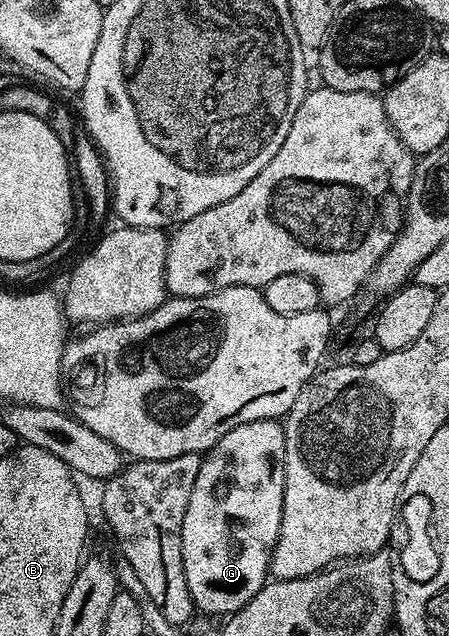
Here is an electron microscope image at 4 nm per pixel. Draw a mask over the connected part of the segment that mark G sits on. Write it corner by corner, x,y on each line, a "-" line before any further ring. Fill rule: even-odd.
270,418
269,420
253,420
249,424
241,424
229,432
225,432
225,436
221,436
221,440
217,440
217,444
202,455
203,463
197,472
197,480
193,484
193,492
189,496
189,508
185,508
185,520
181,528
181,552
185,564
185,584
189,584
189,594
193,596
196,611
200,615
202,613
223,614
222,616
235,614
241,608
245,608
245,604
249,604
249,600
253,600
253,596
257,596
257,592
261,592
261,588
267,585
271,568
271,554
275,550
277,536
281,528
283,469
285,468
284,448
283,426
276,419

